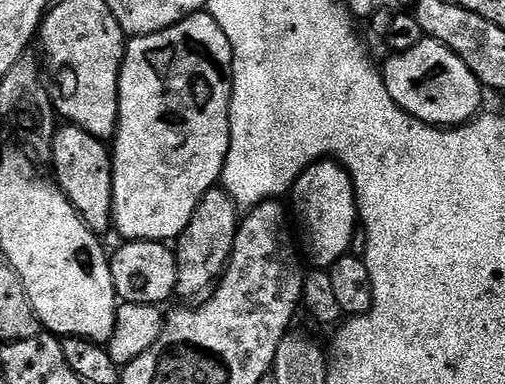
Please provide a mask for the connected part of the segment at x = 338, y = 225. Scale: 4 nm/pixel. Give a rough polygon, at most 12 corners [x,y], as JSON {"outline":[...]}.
{"outline":[[315,162],[291,187],[312,267],[348,253],[357,229],[344,166]]}

